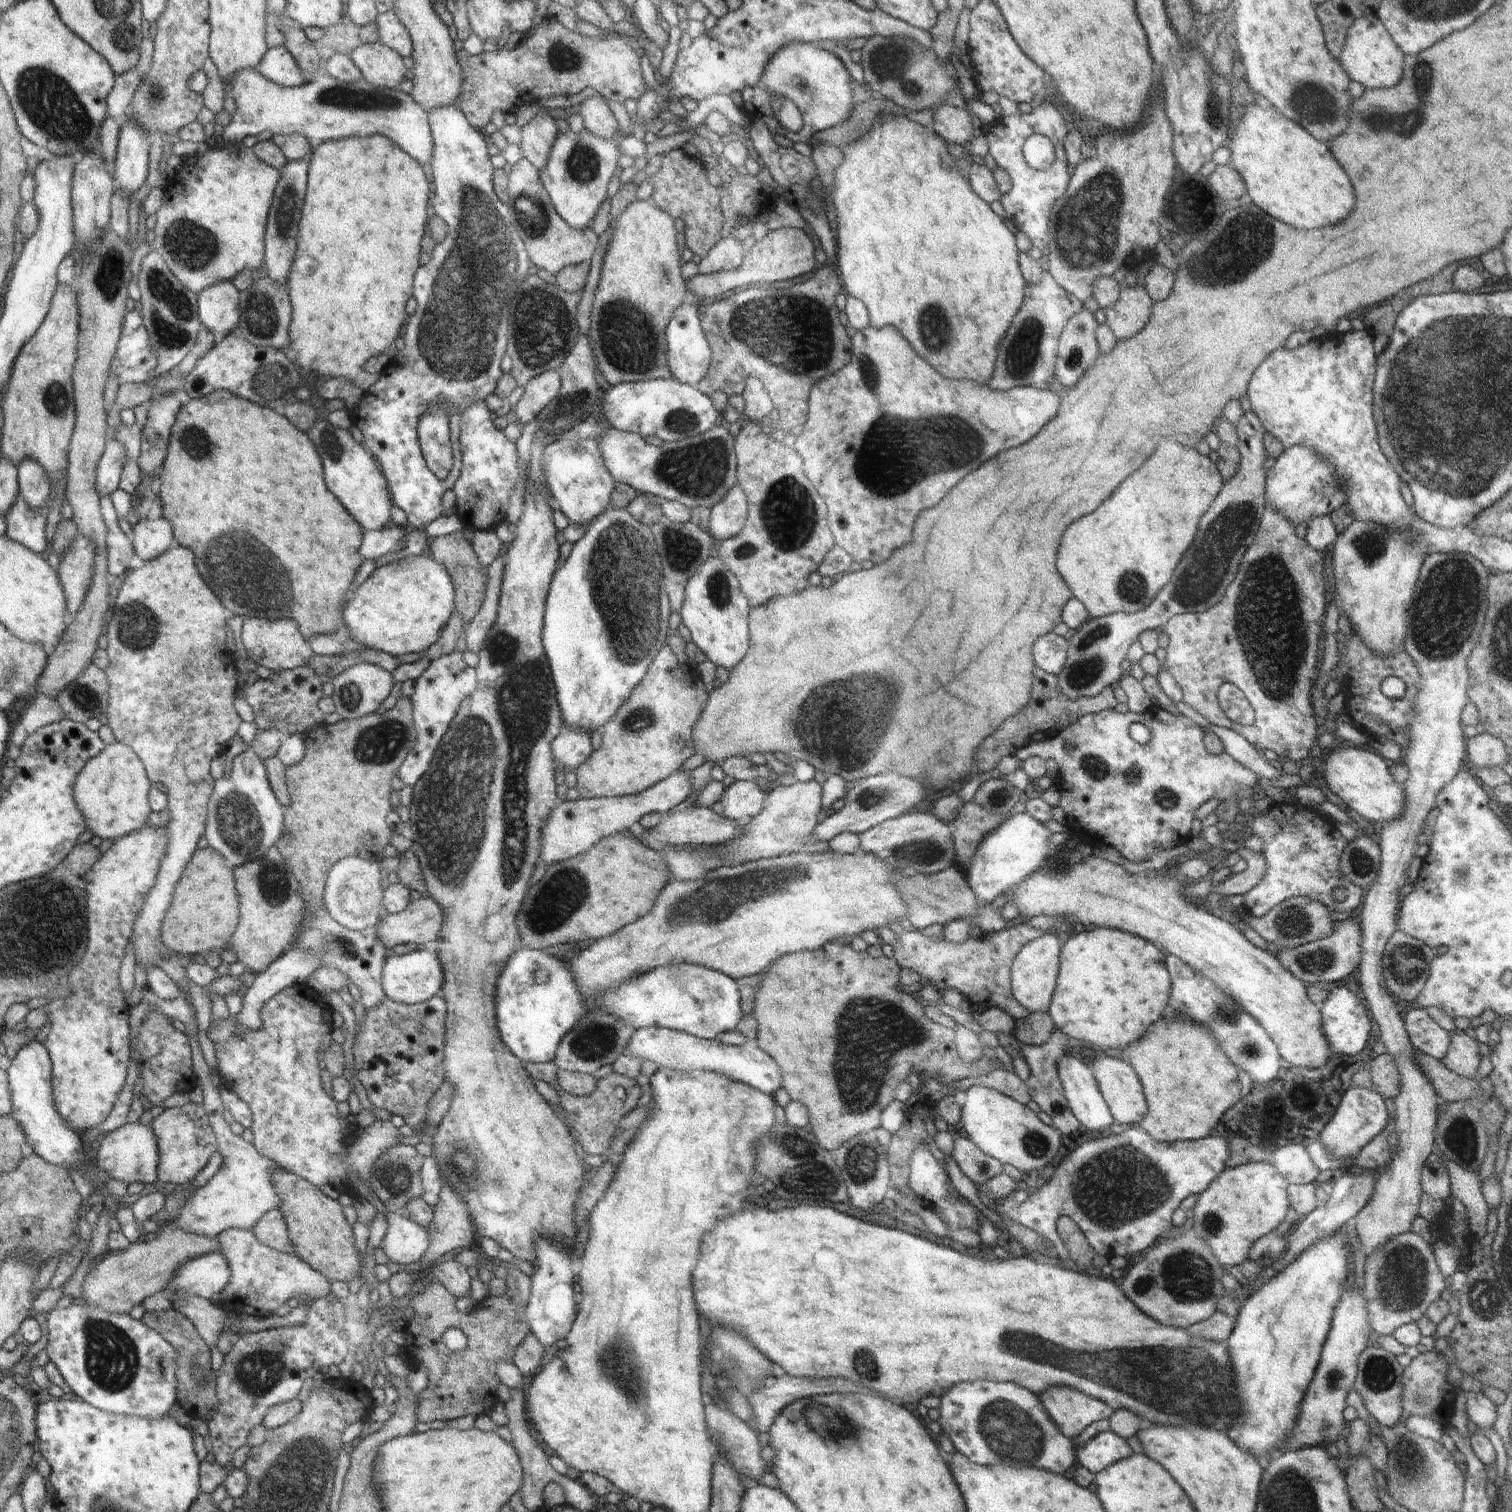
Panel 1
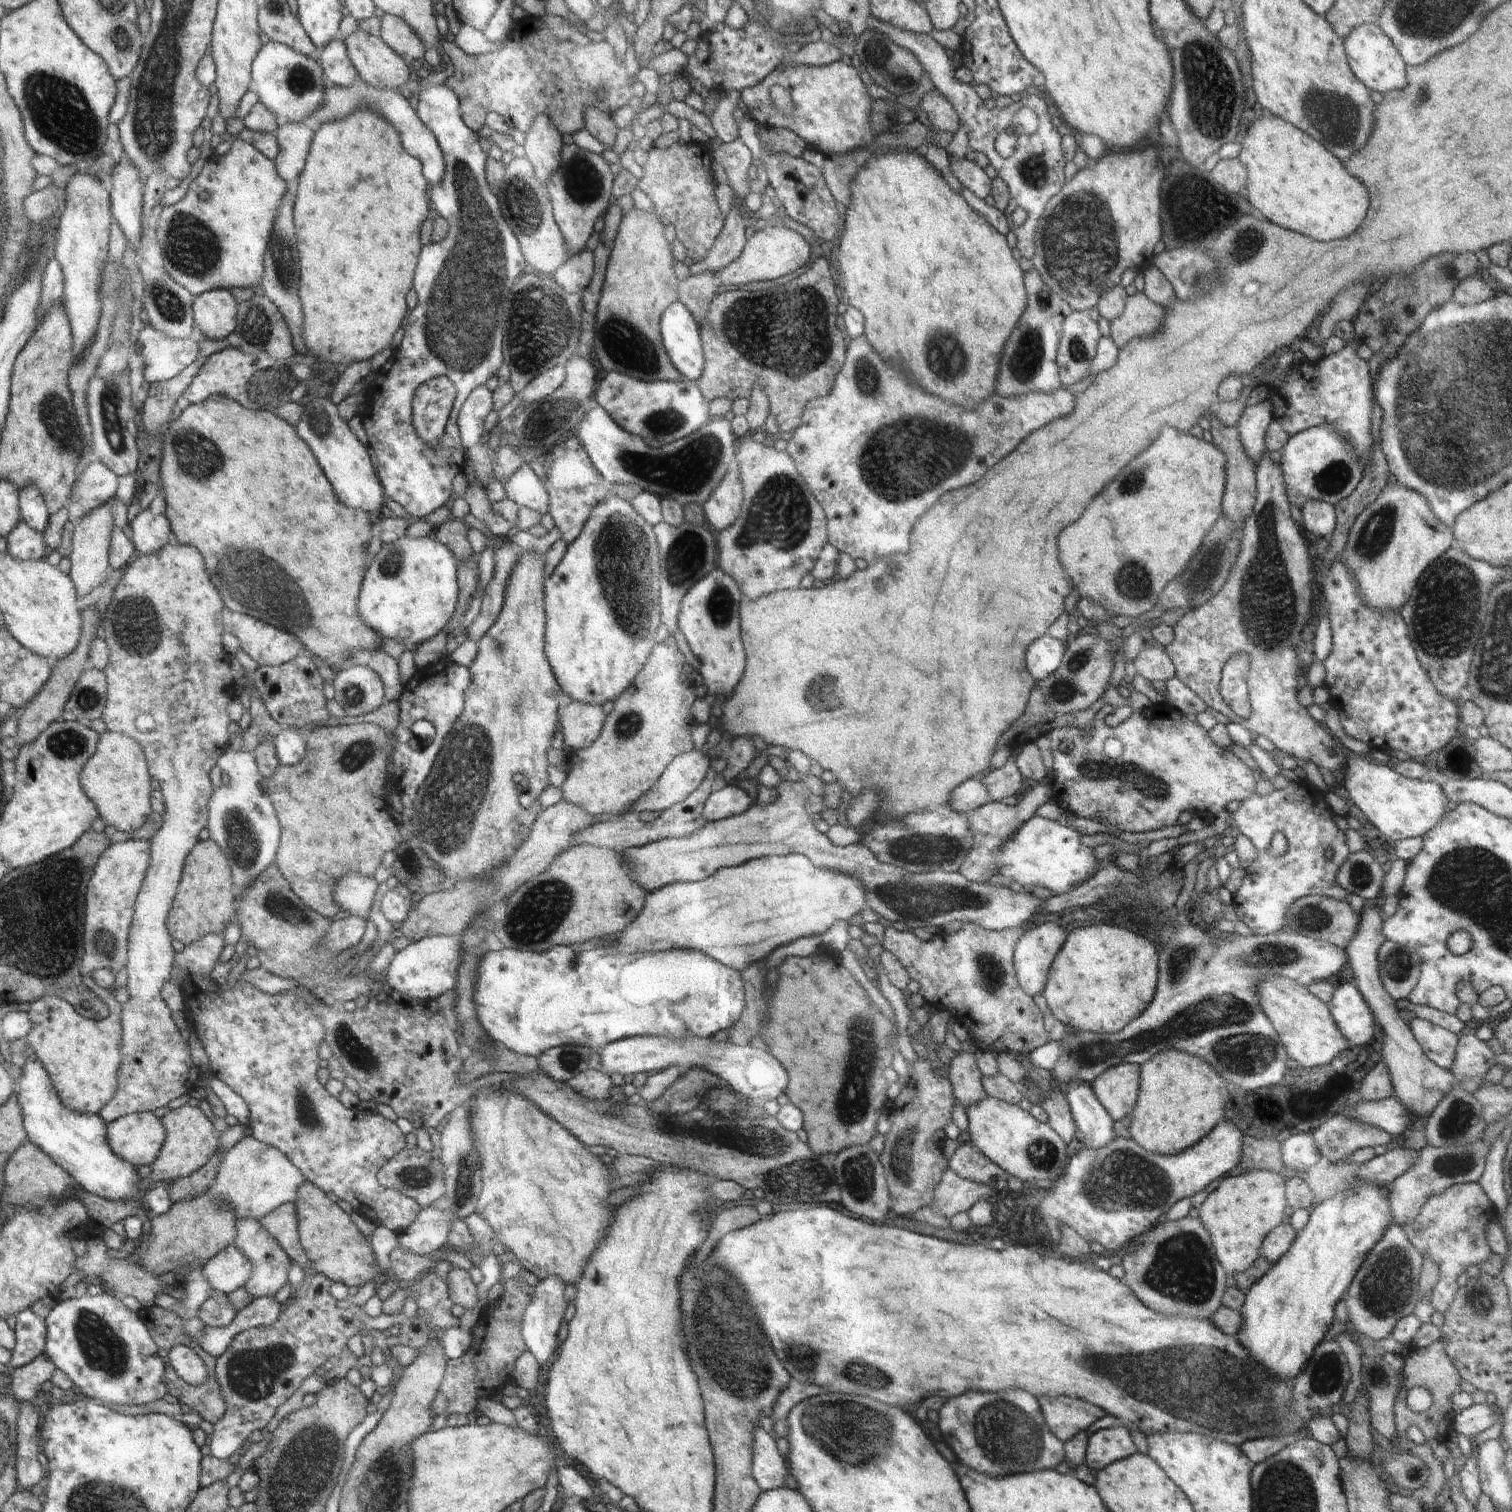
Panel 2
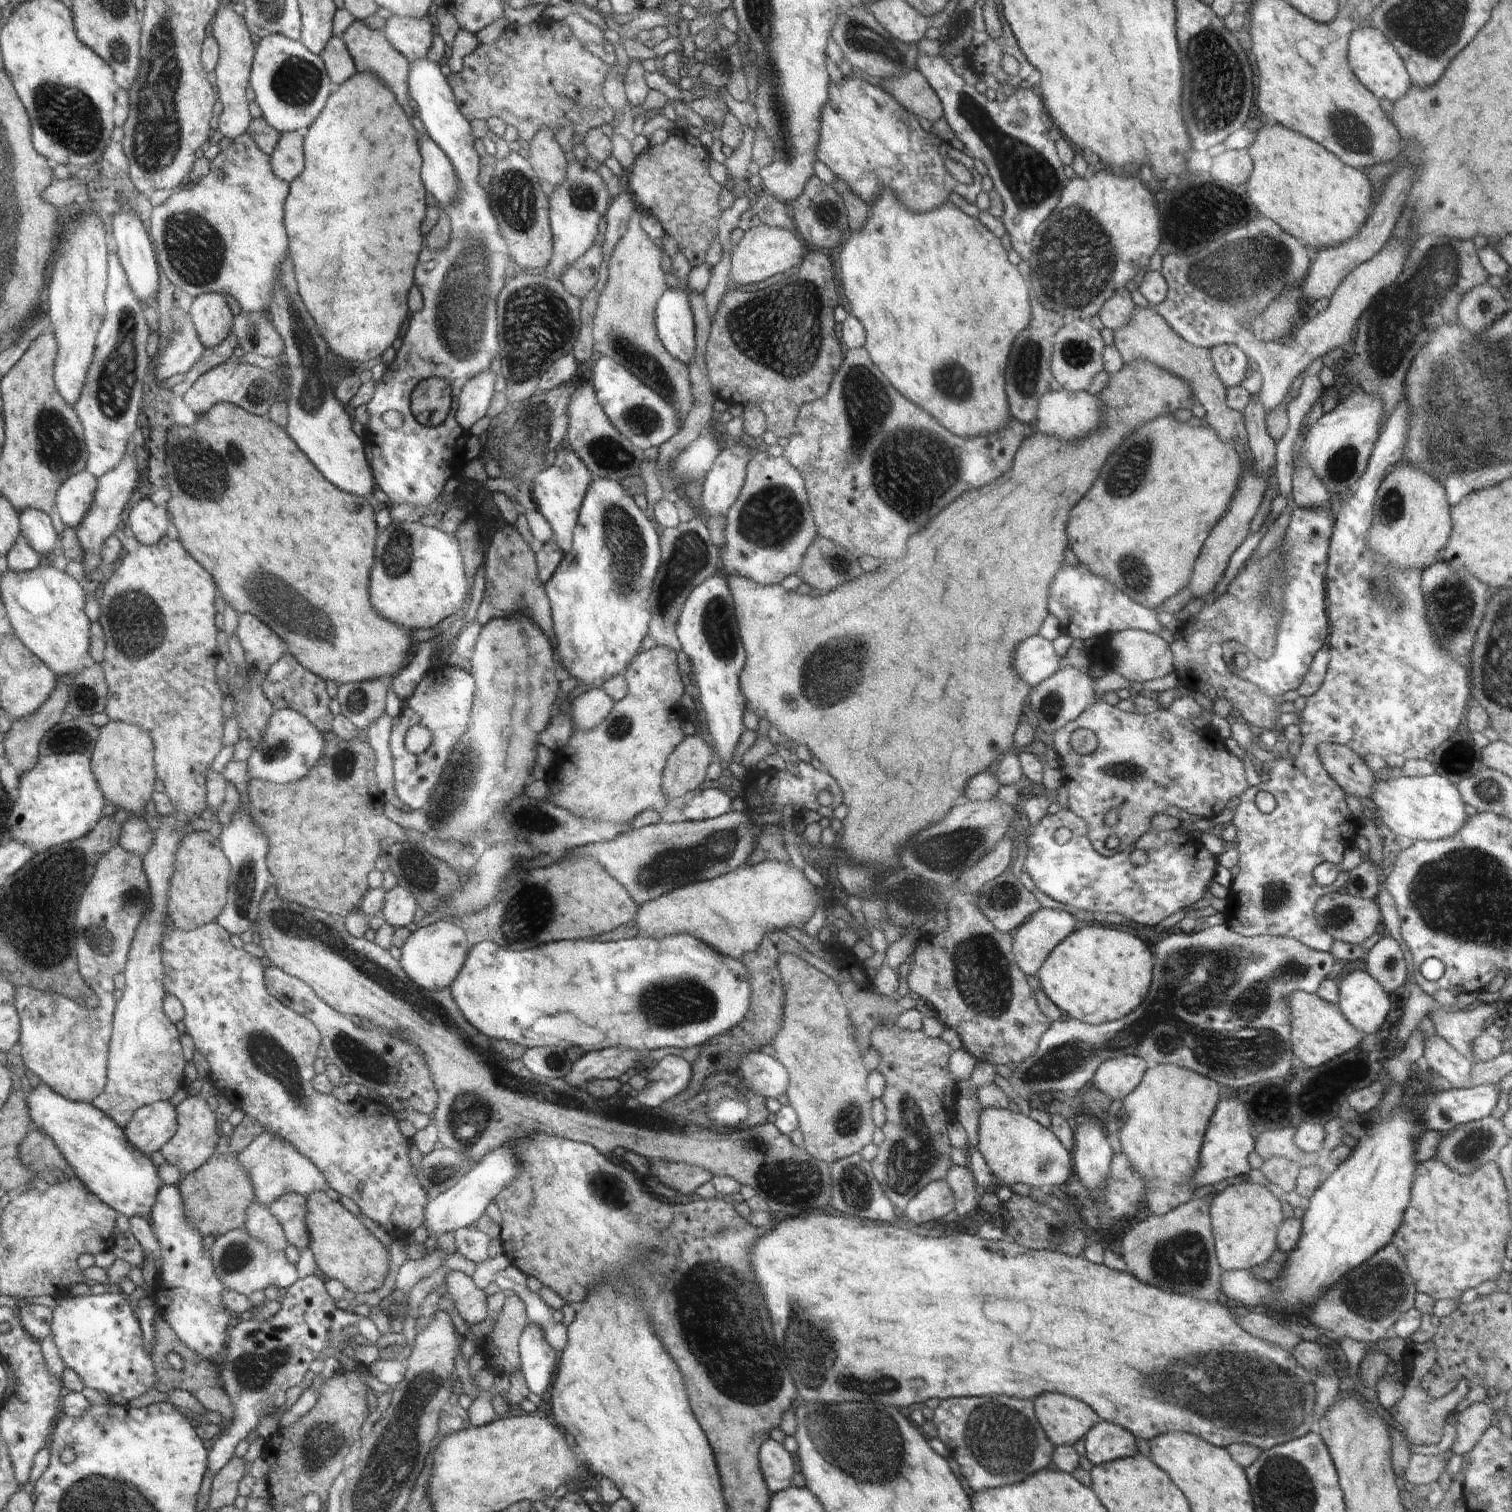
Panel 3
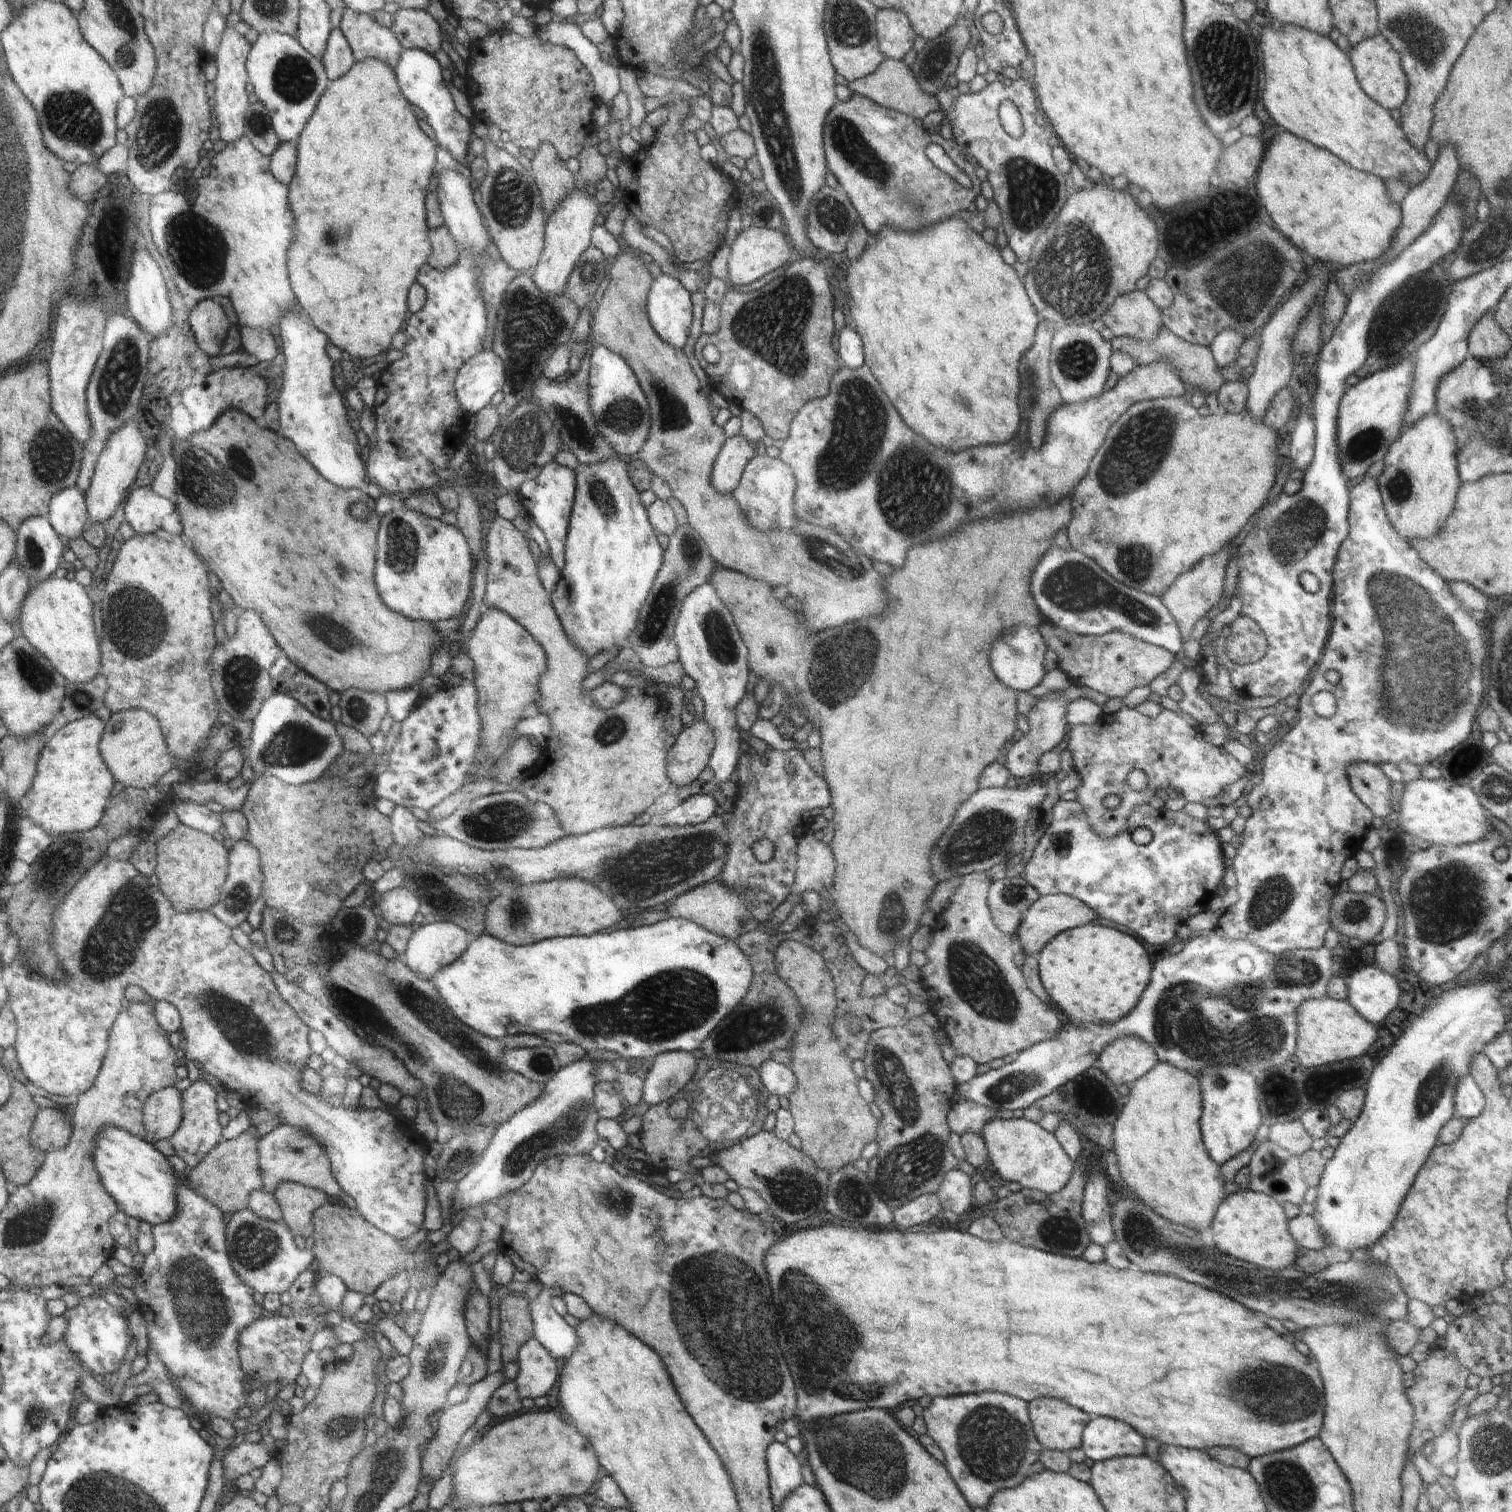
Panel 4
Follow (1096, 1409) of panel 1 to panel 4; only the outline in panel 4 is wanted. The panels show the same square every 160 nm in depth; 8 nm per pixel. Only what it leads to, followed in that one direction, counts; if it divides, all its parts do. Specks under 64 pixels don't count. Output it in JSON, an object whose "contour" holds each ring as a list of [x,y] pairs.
{"contour":[[[1038,1398],[1030,1402],[1030,1420],[1034,1420],[1034,1432],[1038,1432],[1038,1440],[1043,1448],[1067,1452],[1081,1446],[1083,1430],[1089,1423],[1090,1416],[1082,1410],[1066,1404],[1056,1398]]]}

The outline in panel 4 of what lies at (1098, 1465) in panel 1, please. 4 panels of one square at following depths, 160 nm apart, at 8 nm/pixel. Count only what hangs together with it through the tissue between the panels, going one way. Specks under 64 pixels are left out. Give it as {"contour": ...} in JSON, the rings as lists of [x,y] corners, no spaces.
{"contour":[[[1092,1418],[1083,1430],[1081,1448],[1094,1462],[1145,1454],[1144,1437],[1132,1426],[1112,1418]]]}

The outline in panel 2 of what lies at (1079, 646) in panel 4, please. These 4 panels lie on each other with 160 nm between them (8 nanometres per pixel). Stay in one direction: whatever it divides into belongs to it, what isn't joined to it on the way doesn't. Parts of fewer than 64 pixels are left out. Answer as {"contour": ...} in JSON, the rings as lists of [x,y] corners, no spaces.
{"contour":[[[1148,642],[1146,650],[1138,653],[1133,660],[1137,674],[1141,674],[1146,680],[1166,682],[1175,676],[1175,666],[1172,659],[1166,654],[1163,647],[1156,643]]]}

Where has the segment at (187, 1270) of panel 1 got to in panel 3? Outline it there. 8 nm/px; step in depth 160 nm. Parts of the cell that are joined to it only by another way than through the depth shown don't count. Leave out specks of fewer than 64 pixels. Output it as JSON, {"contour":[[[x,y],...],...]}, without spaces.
{"contour":[[[245,1226],[242,1229],[232,1229],[224,1236],[216,1238],[209,1253],[215,1273],[224,1288],[247,1297],[254,1291],[264,1290],[272,1284],[278,1288],[292,1287],[298,1279],[296,1265],[288,1262],[284,1251],[270,1249],[264,1241],[259,1241],[253,1234],[250,1234]]]}

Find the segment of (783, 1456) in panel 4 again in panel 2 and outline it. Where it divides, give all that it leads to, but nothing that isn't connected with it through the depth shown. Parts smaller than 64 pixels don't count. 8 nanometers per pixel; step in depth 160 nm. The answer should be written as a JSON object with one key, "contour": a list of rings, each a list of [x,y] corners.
{"contour":[[[762,1428],[756,1429],[753,1444],[753,1476],[762,1492],[785,1486],[785,1476],[789,1472],[787,1459],[778,1450],[771,1434]]]}

